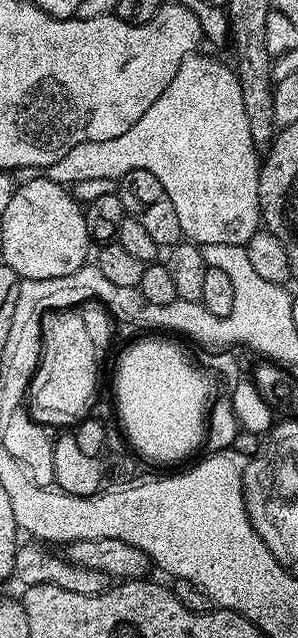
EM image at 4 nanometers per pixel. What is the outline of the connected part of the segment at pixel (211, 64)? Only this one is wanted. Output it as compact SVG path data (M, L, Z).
M195 52L186 57L184 64L180 64L180 72L176 72L176 76L172 76L172 84L168 84L168 88L164 88L164 92L160 92L160 100L156 100L156 104L152 104L152 108L148 108L148 112L144 112L144 116L140 116L140 120L136 120L136 124L132 124L132 128L128 128L128 132L124 132L124 136L112 136L112 140L92 140L84 144L76 144L76 148L64 152L64 156L60 156L60 160L56 160L56 164L45 167L44 177L50 181L56 181L64 187L69 187L71 184L86 180L100 180L101 178L121 180L125 174L133 170L152 172L152 176L156 176L156 180L160 180L160 184L164 184L164 192L168 192L168 197L176 207L176 216L180 216L183 239L202 248L213 248L216 244L245 246L247 240L260 229L260 211L258 209L260 153L254 147L252 133L249 131L249 116L245 112L241 82L237 74L230 66L226 67L220 59L209 58L208 55L202 53Z

